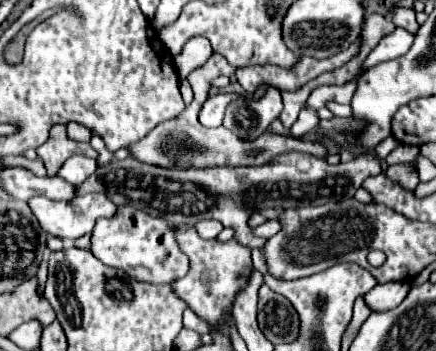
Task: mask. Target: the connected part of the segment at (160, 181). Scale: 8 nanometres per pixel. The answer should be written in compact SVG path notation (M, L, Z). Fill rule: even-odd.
M283 152L263 166L213 166L213 168L161 168L143 164L135 158L99 166L83 184L77 186L75 196L101 192L117 206L131 204L137 210L163 218L165 222L197 224L201 218L219 220L223 226L235 230L235 240L243 246L263 246L265 238L257 238L249 226L253 210L265 208L299 208L321 206L325 202L341 202L353 198L365 178L381 172L379 160L373 154L363 154L347 164L329 164L307 152Z

